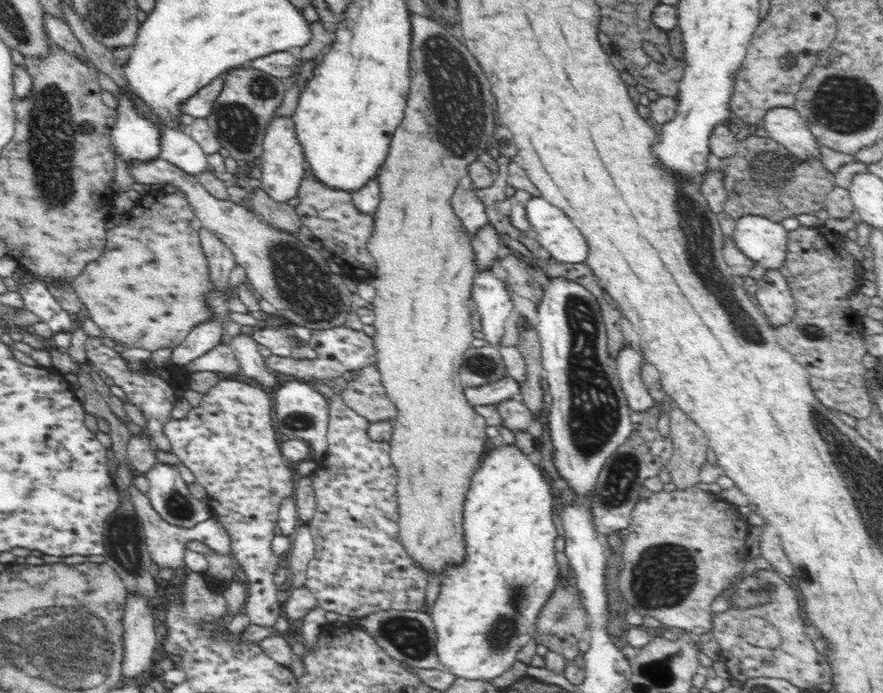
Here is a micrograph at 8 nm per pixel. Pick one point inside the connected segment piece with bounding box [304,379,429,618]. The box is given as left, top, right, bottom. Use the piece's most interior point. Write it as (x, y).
(359, 566)

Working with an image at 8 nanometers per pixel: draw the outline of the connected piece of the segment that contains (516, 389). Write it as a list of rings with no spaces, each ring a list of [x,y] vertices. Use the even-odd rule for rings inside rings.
[[[504,375],[502,378],[480,386],[465,387],[466,400],[472,406],[488,406],[508,400],[521,392],[521,386],[514,378]]]

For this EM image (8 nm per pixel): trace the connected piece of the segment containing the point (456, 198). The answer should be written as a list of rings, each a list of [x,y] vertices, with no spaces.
[[[468,180],[461,183],[454,191],[451,207],[460,219],[461,227],[472,240],[478,234],[478,230],[489,222],[484,205],[474,195],[473,187]]]

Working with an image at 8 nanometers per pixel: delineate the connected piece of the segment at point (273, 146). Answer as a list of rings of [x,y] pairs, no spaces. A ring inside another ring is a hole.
[[[286,116],[273,117],[268,123],[263,140],[262,156],[257,161],[257,170],[255,171],[262,189],[272,199],[281,203],[287,202],[290,198],[297,196],[300,183],[304,180],[307,172],[307,164],[298,137],[296,137],[293,118],[286,118]]]

